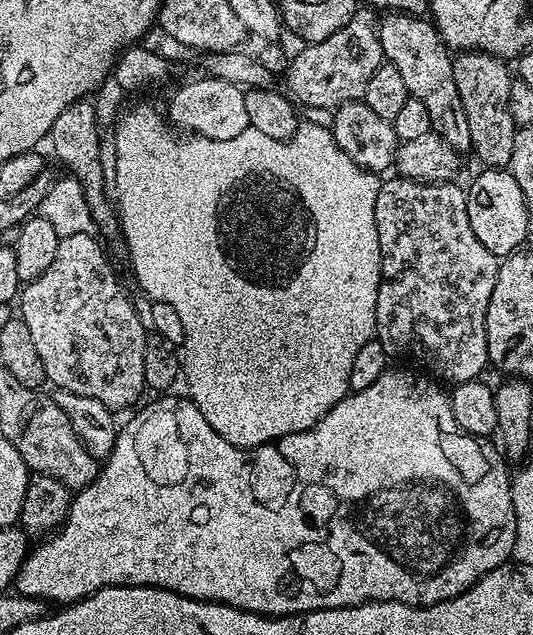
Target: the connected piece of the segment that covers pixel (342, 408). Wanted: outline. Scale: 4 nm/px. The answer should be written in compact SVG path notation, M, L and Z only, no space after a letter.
M387 369L383 375L376 377L376 381L372 381L372 385L368 389L347 394L346 398L338 402L336 406L326 410L326 413L319 417L313 427L297 435L286 436L284 440L286 455L278 448L281 446L274 443L265 443L263 447L255 447L250 450L228 445L228 441L224 441L224 437L216 434L212 429L212 425L208 425L208 421L204 421L204 413L200 413L200 409L196 409L196 405L190 402L189 398L181 397L182 399L178 399L173 403L172 400L166 399L170 397L162 397L159 398L162 399L159 403L150 403L147 407L139 406L133 412L135 415L126 423L127 429L134 431L134 436L130 439L129 433L126 432L126 427L119 430L116 445L112 449L112 453L101 464L98 478L94 480L91 486L79 490L71 498L70 512L66 514L66 522L62 524L57 533L49 536L45 541L39 542L35 546L38 548L35 551L33 548L27 554L26 560L22 562L22 568L18 571L16 580L17 594L27 595L29 599L41 599L43 601L51 599L52 602L58 603L54 605L69 605L78 602L79 599L85 599L87 595L91 595L93 591L99 591L102 587L163 587L165 591L175 591L178 595L183 595L189 599L200 599L203 603L223 603L241 611L250 611L254 615L277 617L279 615L301 615L304 611L355 607L361 603L403 603L413 607L431 607L440 601L448 601L452 597L464 593L480 577L484 577L492 569L503 566L513 556L514 542L516 541L516 517L514 516L512 489L510 488L512 471L509 471L508 468L510 467L504 458L503 452L495 444L494 448L490 444L490 441L483 441L481 438L469 435L467 431L460 429L460 425L456 425L456 421L452 417L449 394L445 390L442 392L441 389L443 390L443 388L433 378L427 377L422 373L415 373L413 370L410 371Z

